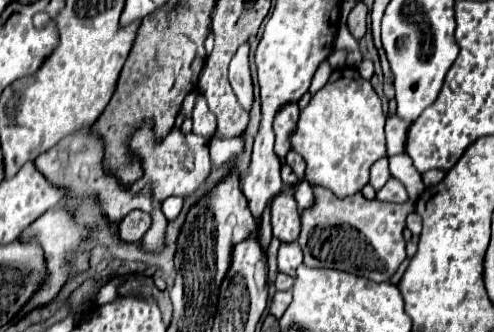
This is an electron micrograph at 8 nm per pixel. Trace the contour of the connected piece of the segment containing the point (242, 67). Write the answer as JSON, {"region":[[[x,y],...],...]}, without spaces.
{"region":[[[249,43],[241,45],[241,49],[235,53],[231,65],[229,65],[229,81],[231,87],[239,99],[239,105],[249,111],[253,105],[253,79],[249,73]]]}

